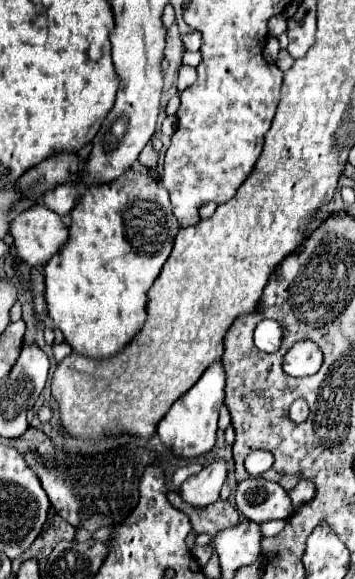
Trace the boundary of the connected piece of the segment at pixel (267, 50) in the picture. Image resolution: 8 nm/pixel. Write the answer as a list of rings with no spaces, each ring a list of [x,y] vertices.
[[[269,37],[267,41],[263,48],[263,57],[267,63],[275,64],[280,49],[279,41],[277,37]]]

